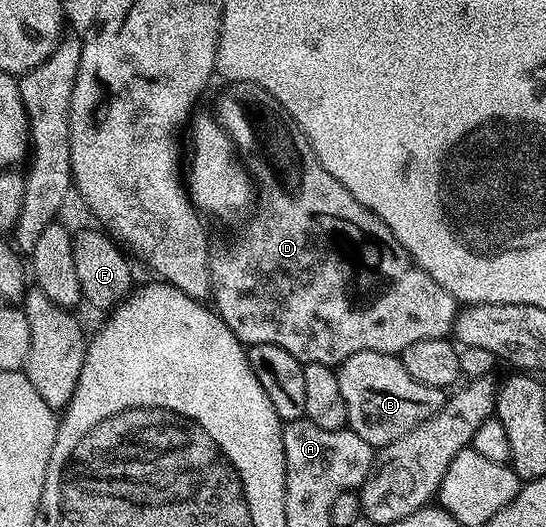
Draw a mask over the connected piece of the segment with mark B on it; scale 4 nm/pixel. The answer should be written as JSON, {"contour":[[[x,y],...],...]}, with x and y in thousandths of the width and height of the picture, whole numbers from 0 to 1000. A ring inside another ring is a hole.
{"contour":[[[670,666],[648,674],[621,694],[619,713],[626,734],[626,757],[634,757],[636,812],[647,814],[670,841],[701,848],[722,841],[733,827],[788,795],[815,769],[815,740],[780,734],[766,727],[734,689],[731,676],[714,670]]]}

